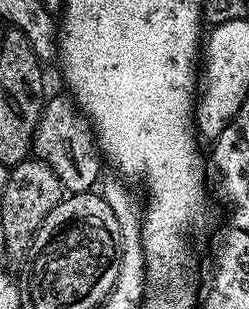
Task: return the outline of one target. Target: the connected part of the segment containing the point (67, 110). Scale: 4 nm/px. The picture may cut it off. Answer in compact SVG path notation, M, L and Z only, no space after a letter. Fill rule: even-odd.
M49 95L45 99L38 126L34 130L31 155L50 166L54 174L58 174L58 182L64 187L65 193L90 192L97 187L102 176L102 157L96 147L96 133L93 132L88 117L77 108L71 95L63 95Z

